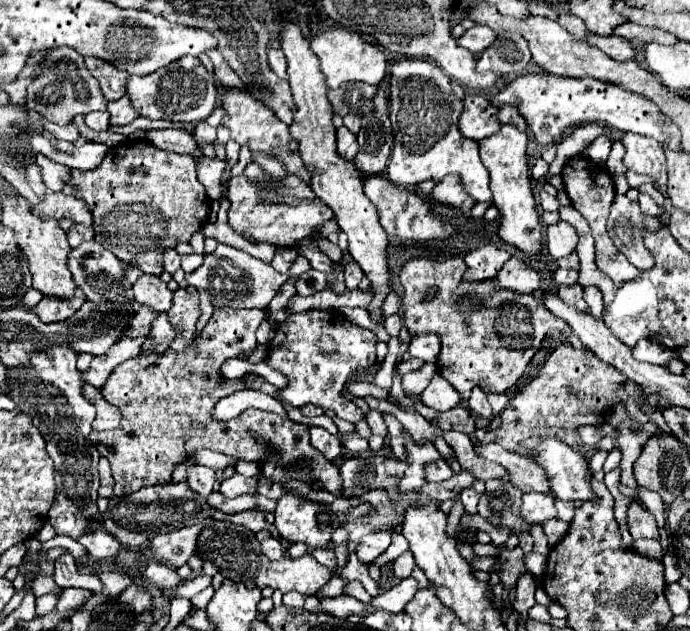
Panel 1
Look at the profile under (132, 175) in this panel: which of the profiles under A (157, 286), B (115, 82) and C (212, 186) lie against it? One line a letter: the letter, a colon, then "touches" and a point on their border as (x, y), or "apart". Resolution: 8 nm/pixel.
A: touches (151, 274)
B: apart
C: touches (200, 182)

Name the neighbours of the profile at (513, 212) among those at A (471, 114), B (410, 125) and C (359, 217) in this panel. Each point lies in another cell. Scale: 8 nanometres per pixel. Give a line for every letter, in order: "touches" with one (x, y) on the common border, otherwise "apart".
A: touches (491, 135)
B: touches (487, 171)
C: apart

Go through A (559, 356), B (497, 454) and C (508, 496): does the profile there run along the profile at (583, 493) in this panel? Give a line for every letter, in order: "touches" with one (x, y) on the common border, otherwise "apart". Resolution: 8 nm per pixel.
A: touches (555, 438)
B: touches (544, 473)
C: apart

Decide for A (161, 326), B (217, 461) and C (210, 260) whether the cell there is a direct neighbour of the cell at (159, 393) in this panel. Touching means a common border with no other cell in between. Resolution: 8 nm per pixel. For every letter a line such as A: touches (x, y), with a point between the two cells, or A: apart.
A: touches (155, 351)
B: touches (216, 451)
C: touches (240, 308)

